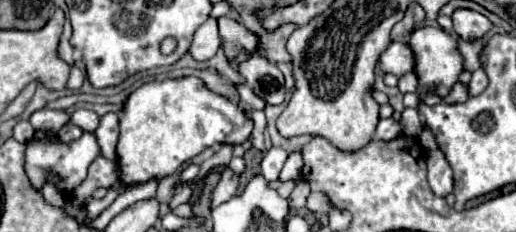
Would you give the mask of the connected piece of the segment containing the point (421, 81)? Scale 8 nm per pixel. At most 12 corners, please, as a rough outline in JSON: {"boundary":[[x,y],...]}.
{"boundary":[[410,33],[418,89],[444,99],[464,71],[450,33]]}

